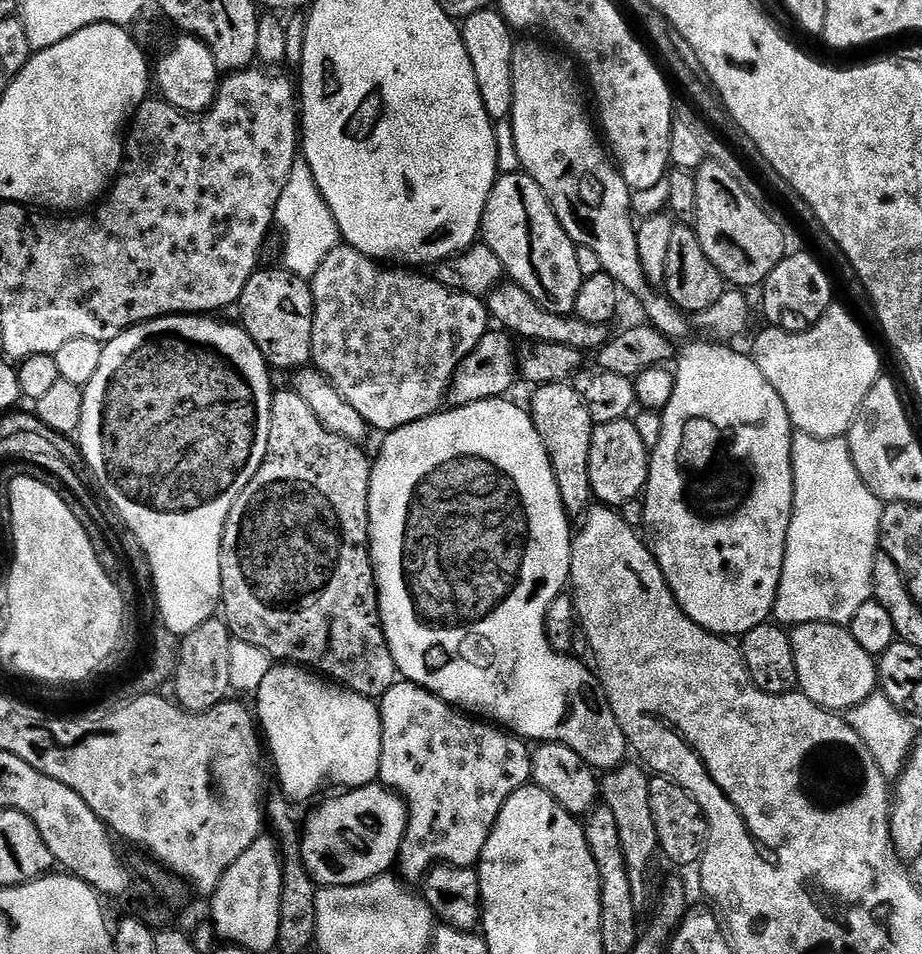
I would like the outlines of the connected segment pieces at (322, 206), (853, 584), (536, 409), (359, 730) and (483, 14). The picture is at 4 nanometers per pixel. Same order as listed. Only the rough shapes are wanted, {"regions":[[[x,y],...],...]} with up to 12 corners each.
{"regions":[[[297,158],[278,198],[282,266],[314,275],[341,243],[311,167]],[[792,438],[781,625],[873,599],[882,501],[847,439]],[[571,383],[542,384],[530,415],[569,517],[593,507],[594,421]],[[277,663],[254,694],[279,791],[379,777],[375,699]],[[499,11],[463,17],[486,110],[511,117],[513,29]]]}

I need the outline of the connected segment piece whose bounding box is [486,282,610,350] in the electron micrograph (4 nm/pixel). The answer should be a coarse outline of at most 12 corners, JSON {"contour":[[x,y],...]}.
{"contour":[[501,283],[491,319],[528,342],[599,350],[608,324],[559,316],[526,290]]}

